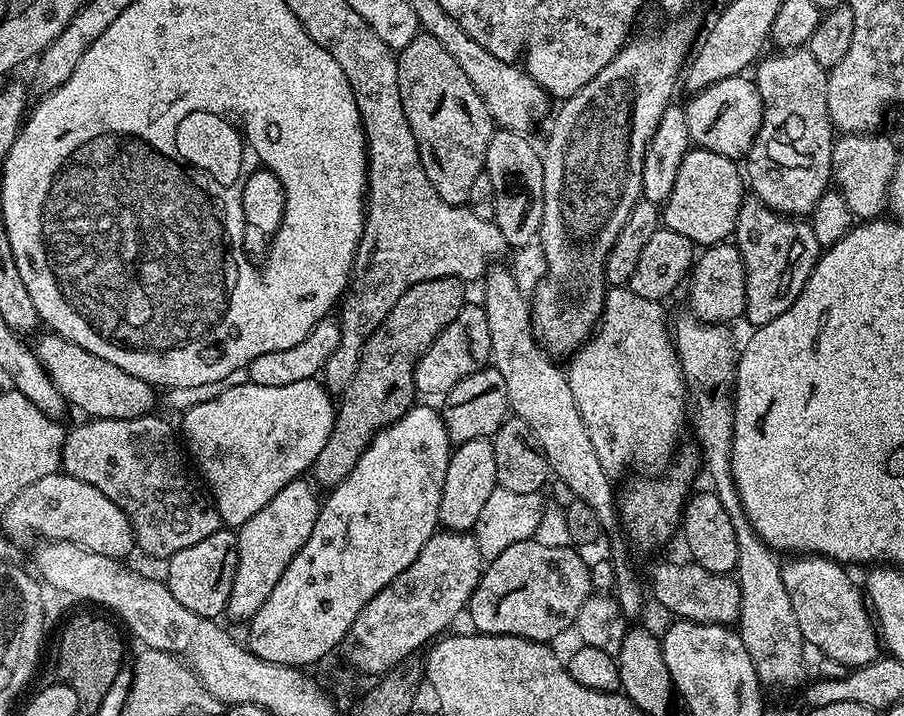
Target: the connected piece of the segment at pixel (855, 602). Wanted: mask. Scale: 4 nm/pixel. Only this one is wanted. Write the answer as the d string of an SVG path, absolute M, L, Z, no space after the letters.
M815 554L793 555L783 561L780 569L805 645L813 644L820 656L834 658L834 662L842 662L851 670L877 659L882 652L882 641L865 593L861 585L859 588L848 577L848 572L840 561Z

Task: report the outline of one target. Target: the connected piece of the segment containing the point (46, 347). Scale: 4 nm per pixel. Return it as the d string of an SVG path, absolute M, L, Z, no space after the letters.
M47 334L34 344L36 357L42 362L50 382L62 394L65 405L85 412L85 417L93 420L129 420L139 416L147 416L158 404L158 392L153 385L142 382L142 378L134 378L134 374L126 374L114 362L106 362L106 358L98 358L98 354L90 354L90 350L82 350L74 342L55 334Z

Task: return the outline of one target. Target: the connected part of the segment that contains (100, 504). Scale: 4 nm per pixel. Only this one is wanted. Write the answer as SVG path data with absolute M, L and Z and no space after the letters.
M56 471L48 477L30 483L8 506L2 517L3 531L9 537L40 536L44 540L74 542L94 554L123 561L134 552L136 535L126 514L102 490L94 490L86 482Z

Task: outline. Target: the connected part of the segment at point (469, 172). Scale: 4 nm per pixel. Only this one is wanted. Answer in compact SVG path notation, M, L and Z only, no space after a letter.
M426 31L417 32L406 47L399 49L396 65L398 94L402 94L402 110L406 110L406 122L410 122L410 130L414 130L418 154L422 158L422 170L426 170L426 178L430 178L430 186L438 190L438 198L442 198L442 202L467 205L470 185L474 178L478 178L478 174L484 171L486 146L494 131L492 116L486 102L482 102L482 94L474 90L474 82L466 78L462 66L454 62L454 58L442 47L442 42L438 42L438 38Z

